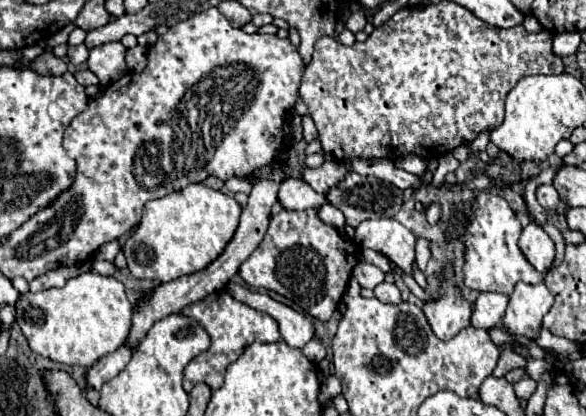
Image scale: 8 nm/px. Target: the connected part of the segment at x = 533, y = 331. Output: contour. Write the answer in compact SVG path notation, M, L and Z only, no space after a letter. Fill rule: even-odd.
M517 283L515 291L509 295L509 305L501 323L513 335L535 339L545 313L551 309L551 303L553 295L545 287L545 283Z

